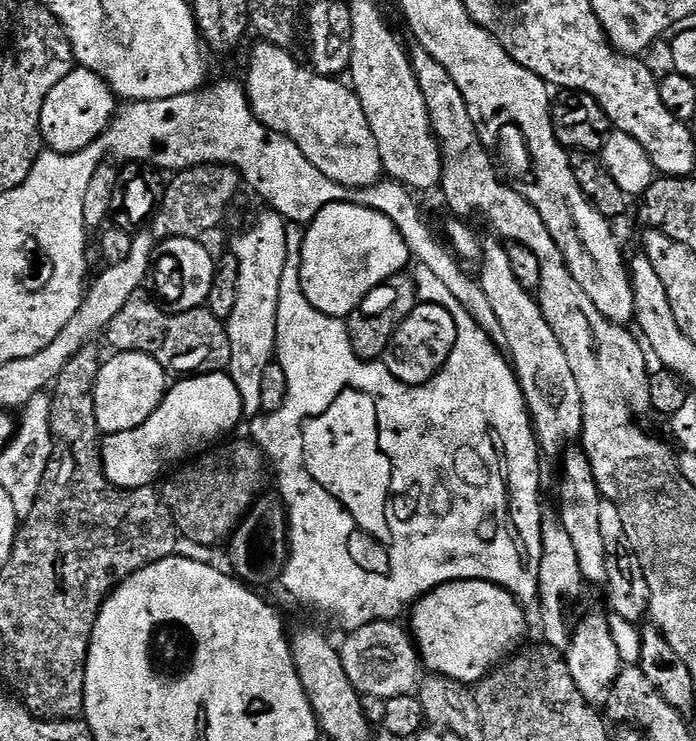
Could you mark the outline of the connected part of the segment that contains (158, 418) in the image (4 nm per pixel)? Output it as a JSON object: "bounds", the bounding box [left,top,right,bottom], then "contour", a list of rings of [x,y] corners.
{"bounds":[103,371,245,488],"contour":[[[227,371],[192,374],[177,380],[180,381],[169,387],[158,410],[154,410],[142,426],[103,437],[104,473],[114,486],[146,488],[155,485],[155,480],[159,481],[169,469],[179,465],[188,451],[196,454],[205,446],[223,441],[223,436],[234,431],[240,420],[245,419],[240,391]]]}

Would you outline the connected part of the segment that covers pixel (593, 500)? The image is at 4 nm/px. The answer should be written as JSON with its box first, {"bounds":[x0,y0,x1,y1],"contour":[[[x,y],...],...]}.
{"bounds":[558,446,608,585],"contour":[[[572,446],[563,453],[560,464],[560,512],[558,519],[570,536],[570,541],[574,544],[574,551],[577,555],[577,564],[583,579],[590,585],[607,585],[608,571],[606,562],[606,545],[602,542],[602,525],[598,522],[598,514],[602,510],[600,501],[602,499],[594,470],[590,466],[588,456],[583,447]]]}

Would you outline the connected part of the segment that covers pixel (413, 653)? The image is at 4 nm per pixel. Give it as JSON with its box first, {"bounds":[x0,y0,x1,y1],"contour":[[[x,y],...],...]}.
{"bounds":[338,620,422,700],"contour":[[[376,620],[343,637],[344,645],[341,643],[338,651],[346,678],[350,678],[357,692],[389,700],[417,691],[422,676],[418,649],[411,635],[405,629],[403,632],[400,626],[391,620]]]}

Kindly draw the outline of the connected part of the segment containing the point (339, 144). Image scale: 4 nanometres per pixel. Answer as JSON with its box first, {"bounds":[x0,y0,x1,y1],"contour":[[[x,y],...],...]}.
{"bounds":[246,42,384,188],"contour":[[[267,42],[257,43],[248,64],[246,91],[252,112],[266,128],[289,136],[334,182],[349,188],[369,188],[384,176],[378,142],[366,122],[362,102],[343,79],[317,76],[311,67],[299,64],[287,47]]]}

